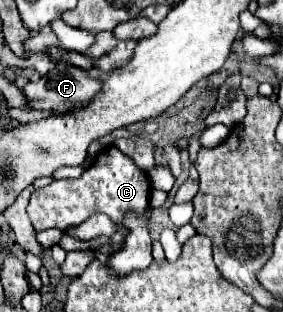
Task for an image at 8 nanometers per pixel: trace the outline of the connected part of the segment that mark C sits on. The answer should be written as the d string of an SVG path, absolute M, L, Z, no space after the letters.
M108 147L84 171L84 177L52 181L48 187L36 189L30 199L30 217L36 231L44 231L50 227L66 231L68 227L84 223L94 213L106 213L116 225L122 225L122 219L128 213L144 213L148 209L148 199L148 175L136 169L130 157L124 157L116 147Z

